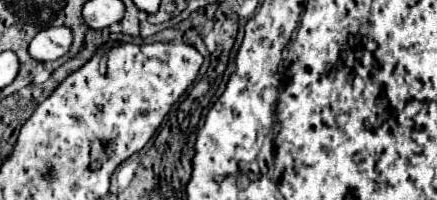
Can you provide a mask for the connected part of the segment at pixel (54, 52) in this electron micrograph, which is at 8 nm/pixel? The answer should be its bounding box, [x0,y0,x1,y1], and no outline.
[29,27,73,61]

